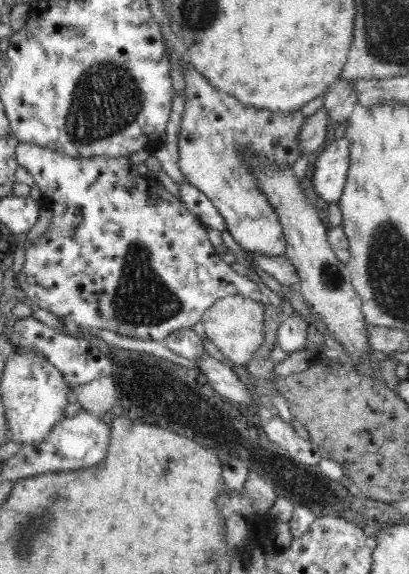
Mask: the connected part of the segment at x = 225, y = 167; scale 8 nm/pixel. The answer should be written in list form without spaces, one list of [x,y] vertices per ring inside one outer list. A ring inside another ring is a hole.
[[[186,62],[186,66],[183,67],[184,72],[184,80],[185,80],[185,110],[182,115],[182,121],[180,123],[180,133],[178,137],[178,151],[179,151],[179,168],[182,170],[182,173],[185,175],[185,179],[192,184],[194,187],[197,187],[202,194],[205,194],[210,202],[214,204],[214,208],[218,210],[218,213],[224,217],[224,222],[226,222],[226,228],[228,228],[228,232],[231,234],[234,241],[240,245],[240,247],[244,250],[249,250],[250,254],[256,254],[256,256],[264,256],[266,258],[272,257],[283,257],[285,256],[286,251],[286,237],[284,234],[284,228],[282,228],[282,223],[278,220],[278,214],[276,214],[276,210],[272,208],[266,196],[262,194],[261,189],[257,186],[257,181],[255,181],[253,173],[247,165],[247,161],[245,161],[245,157],[243,157],[242,150],[250,150],[252,154],[262,154],[264,158],[268,158],[274,166],[278,166],[280,168],[292,168],[294,162],[297,159],[300,159],[300,152],[298,147],[298,134],[302,124],[306,117],[302,116],[302,112],[300,109],[296,109],[290,113],[274,113],[266,108],[258,108],[254,106],[242,105],[233,95],[229,93],[224,93],[219,89],[216,89],[201,73],[198,73],[194,69],[194,66],[189,62]]]

